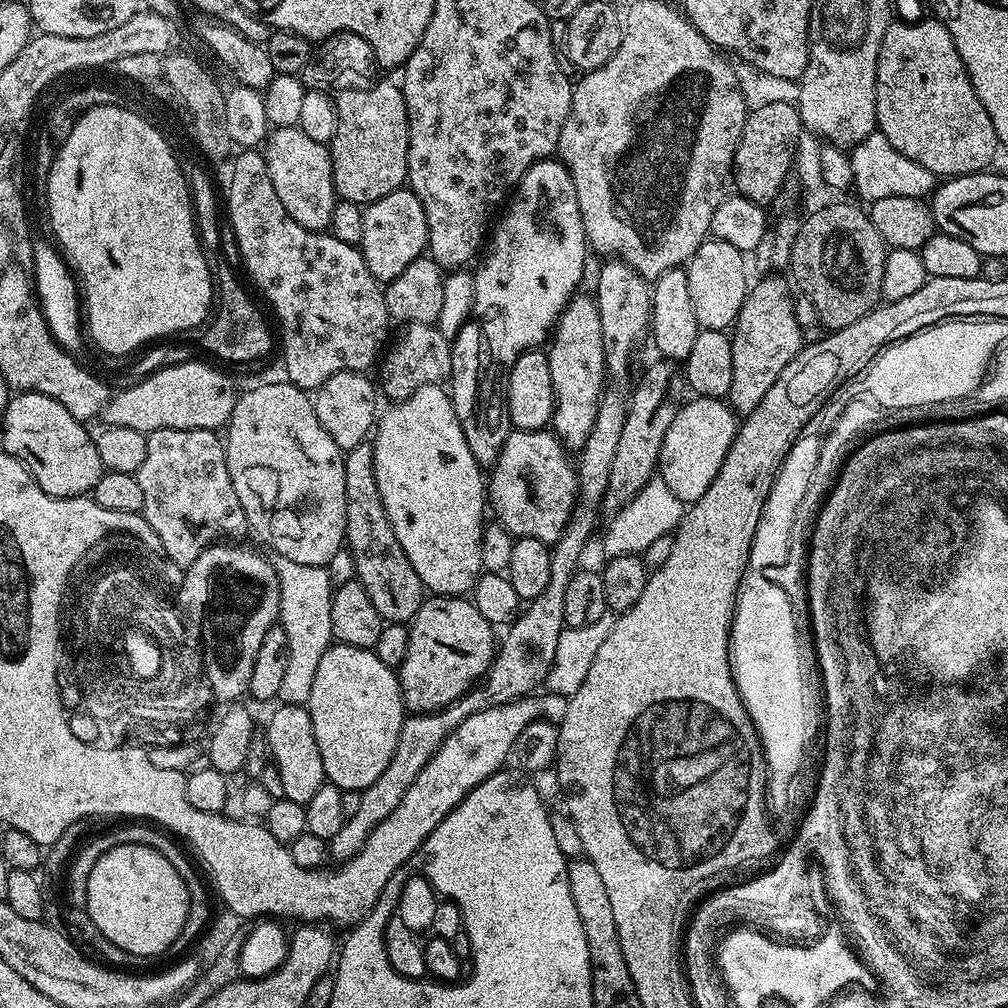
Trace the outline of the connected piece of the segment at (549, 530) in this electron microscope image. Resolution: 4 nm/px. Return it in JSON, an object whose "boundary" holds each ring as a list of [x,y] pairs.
{"boundary":[[[513,430],[508,433],[506,442],[502,446],[502,454],[498,454],[498,462],[490,469],[490,479],[486,484],[486,496],[490,501],[490,508],[496,511],[498,519],[504,523],[513,537],[538,538],[538,542],[549,546],[556,543],[556,539],[572,519],[572,513],[578,503],[580,477],[577,465],[570,457],[569,449],[561,444],[556,433],[551,430],[538,432],[522,432]]]}

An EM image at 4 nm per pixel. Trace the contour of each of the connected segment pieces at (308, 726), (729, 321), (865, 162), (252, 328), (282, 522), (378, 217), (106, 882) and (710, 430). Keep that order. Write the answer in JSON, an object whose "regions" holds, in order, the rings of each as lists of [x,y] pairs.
{"regions":[[[[285,707],[272,720],[266,734],[267,751],[271,763],[276,763],[276,776],[280,779],[283,799],[308,804],[315,792],[326,782],[322,754],[318,754],[318,742],[314,738],[314,726],[307,707]]],[[[708,238],[688,261],[686,271],[690,282],[690,303],[694,305],[694,318],[698,318],[701,329],[722,332],[735,325],[750,291],[750,268],[748,264],[744,265],[744,260],[745,253],[735,249],[730,242]]],[[[874,131],[850,152],[853,178],[851,187],[865,202],[878,198],[928,198],[938,187],[938,177],[926,166],[918,166],[882,135]]],[[[217,252],[212,256],[212,265],[208,267],[212,309],[208,311],[208,319],[199,329],[200,344],[210,355],[220,360],[229,360],[232,364],[248,364],[251,360],[262,359],[271,350],[274,332],[268,329],[269,317],[260,313],[251,294],[240,285],[239,278],[224,260],[225,257]]],[[[287,380],[281,382],[270,382],[256,386],[237,397],[231,418],[226,425],[224,434],[225,456],[227,458],[227,469],[230,470],[231,482],[234,483],[235,494],[242,504],[243,512],[246,514],[249,529],[256,534],[266,545],[272,548],[275,555],[288,558],[299,564],[323,566],[329,565],[329,561],[337,554],[339,548],[345,543],[345,464],[344,450],[338,447],[330,434],[326,433],[324,427],[318,422],[315,403],[307,394],[305,389],[300,389]]],[[[405,186],[395,188],[386,198],[378,198],[364,208],[362,218],[362,238],[359,249],[364,254],[364,261],[374,274],[374,278],[387,282],[398,278],[410,262],[421,259],[428,246],[428,223],[426,210],[422,210],[422,202],[413,194],[412,189]]],[[[148,845],[114,846],[90,870],[86,909],[94,925],[115,946],[151,958],[179,941],[188,910],[187,886],[158,850]]],[[[711,396],[692,398],[676,413],[662,442],[658,474],[680,500],[691,502],[710,490],[726,454],[736,437],[738,417],[723,399]]]]}

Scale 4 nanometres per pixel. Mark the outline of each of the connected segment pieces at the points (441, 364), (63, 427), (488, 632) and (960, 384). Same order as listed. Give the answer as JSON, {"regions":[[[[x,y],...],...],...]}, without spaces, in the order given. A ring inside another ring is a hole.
{"regions":[[[[410,323],[399,330],[400,334],[393,337],[393,344],[387,347],[379,365],[379,389],[392,402],[405,400],[424,385],[445,381],[452,371],[451,341],[441,334],[437,325]]],[[[16,392],[6,406],[3,451],[28,467],[38,486],[51,496],[83,496],[91,493],[101,474],[93,433],[76,420],[66,406],[37,392]]],[[[429,595],[421,604],[418,614],[410,621],[408,637],[410,646],[406,650],[406,658],[400,663],[398,679],[400,694],[404,697],[404,707],[409,713],[439,712],[447,708],[463,696],[471,692],[474,685],[492,666],[492,657],[496,655],[498,647],[497,637],[492,637],[494,626],[479,613],[473,601],[458,596]]],[[[971,319],[946,320],[889,345],[874,357],[872,365],[860,377],[851,383],[858,391],[872,394],[883,409],[926,406],[932,402],[948,406],[951,400],[960,400],[963,396],[971,397],[983,384],[984,377],[988,375],[988,361],[994,354],[995,338],[995,319],[977,319],[975,322]]]]}

